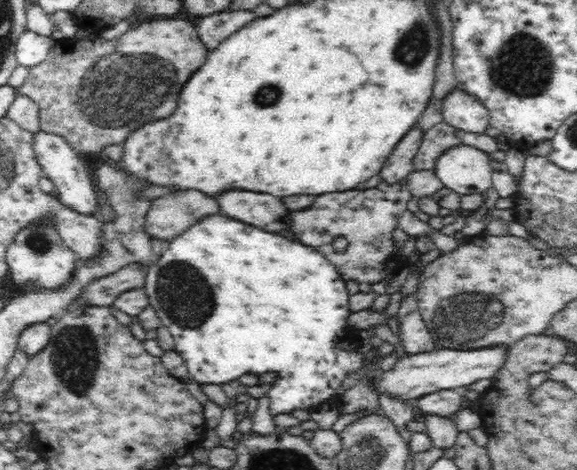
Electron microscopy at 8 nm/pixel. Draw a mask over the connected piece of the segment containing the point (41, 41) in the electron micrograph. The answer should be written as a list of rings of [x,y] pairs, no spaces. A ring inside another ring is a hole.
[[[25,29],[16,43],[16,62],[28,68],[40,64],[48,56],[53,41],[50,37],[45,37]]]

